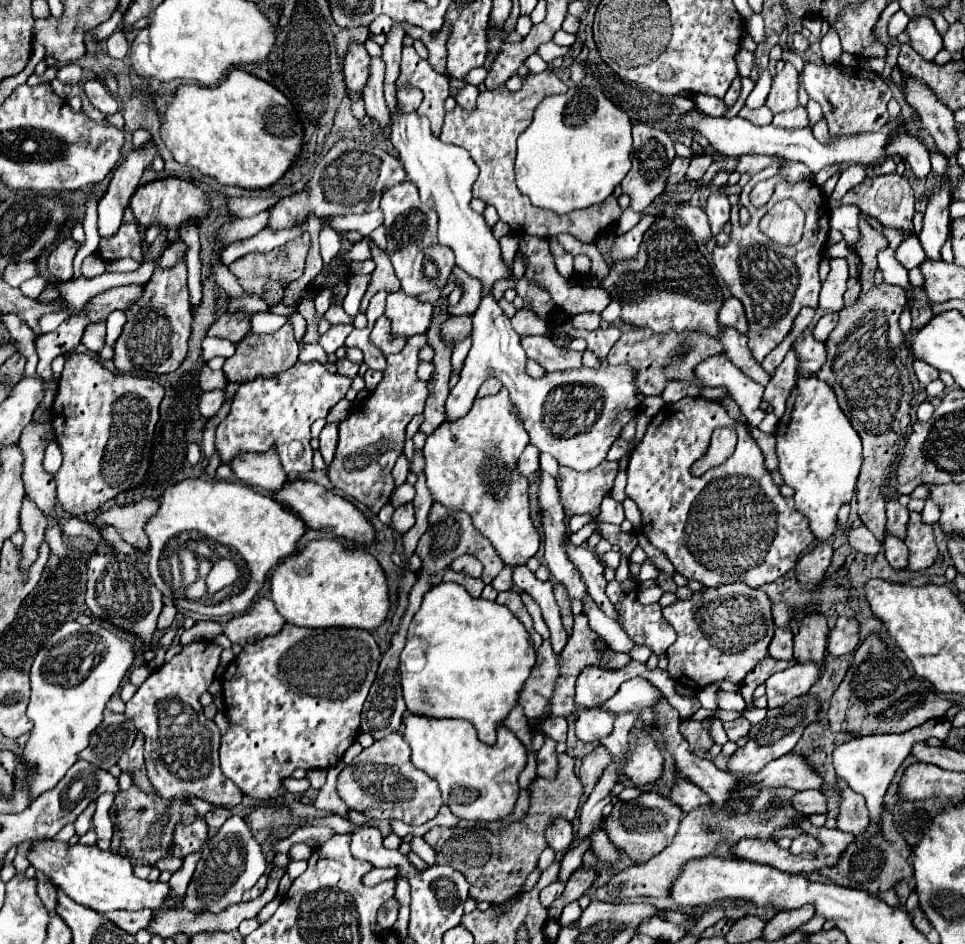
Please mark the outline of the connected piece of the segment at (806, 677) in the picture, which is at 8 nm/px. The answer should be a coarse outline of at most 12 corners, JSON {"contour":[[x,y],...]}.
{"contour":[[796,664],[766,680],[768,708],[808,694],[824,664]]}

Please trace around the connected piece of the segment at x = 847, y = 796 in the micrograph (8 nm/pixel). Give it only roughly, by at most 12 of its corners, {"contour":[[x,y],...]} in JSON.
{"contour":[[836,778],[836,828],[858,836],[870,822],[864,796]]}

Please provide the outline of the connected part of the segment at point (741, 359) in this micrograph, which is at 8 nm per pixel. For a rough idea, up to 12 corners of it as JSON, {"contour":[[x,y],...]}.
{"contour":[[722,326],[726,356],[750,380],[766,386],[770,376],[746,346],[746,334]]}

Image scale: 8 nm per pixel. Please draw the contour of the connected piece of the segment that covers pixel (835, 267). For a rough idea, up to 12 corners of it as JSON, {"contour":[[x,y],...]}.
{"contour":[[846,258],[830,260],[820,308],[840,312],[848,280]]}

